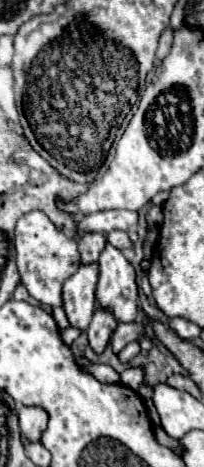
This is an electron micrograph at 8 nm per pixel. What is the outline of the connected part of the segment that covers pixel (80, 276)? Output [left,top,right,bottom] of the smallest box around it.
[62,263,97,331]

